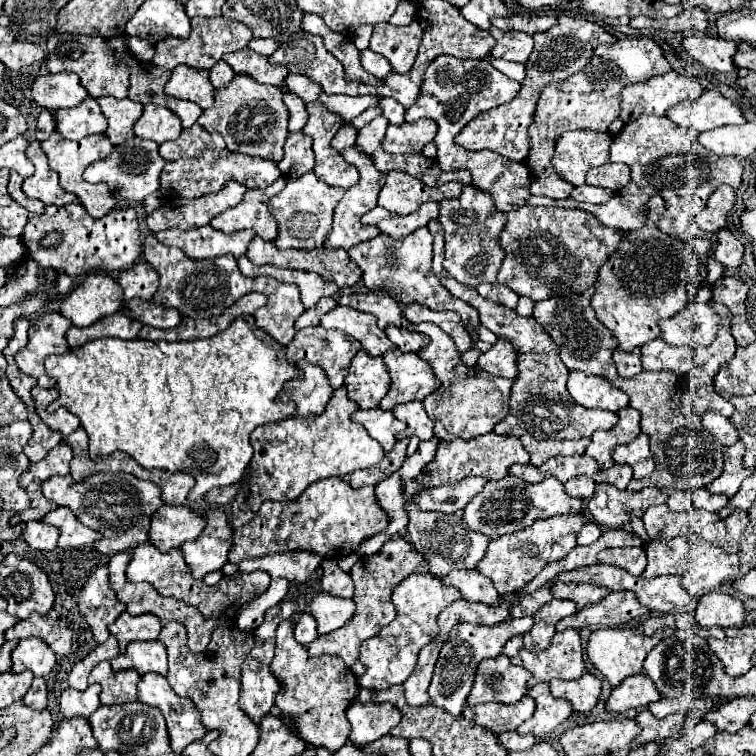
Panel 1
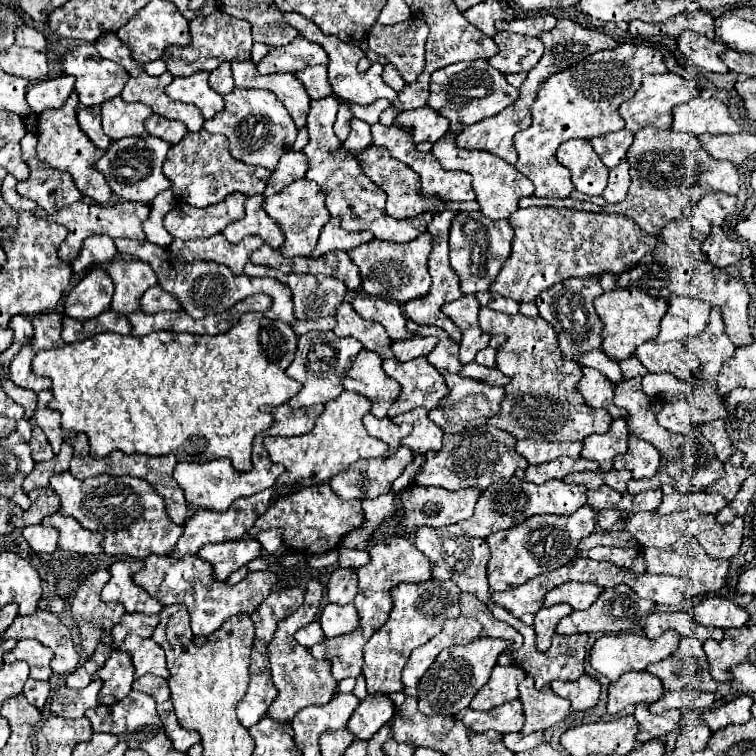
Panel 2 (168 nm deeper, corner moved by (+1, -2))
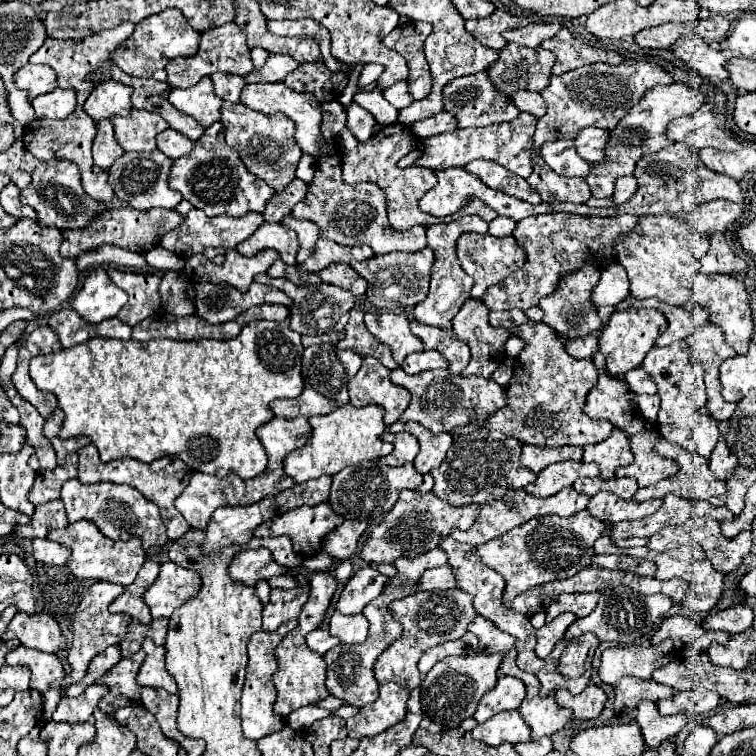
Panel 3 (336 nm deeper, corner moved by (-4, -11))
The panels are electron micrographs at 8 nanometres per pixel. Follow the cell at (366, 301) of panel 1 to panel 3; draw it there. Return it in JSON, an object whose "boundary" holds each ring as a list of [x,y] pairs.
{"boundary":[[[369,311],[369,313],[365,313],[365,327],[381,343],[391,347],[393,359],[397,363],[401,363],[409,353],[423,351],[423,343],[421,343],[421,339],[417,339],[411,333],[409,319],[405,315]]]}

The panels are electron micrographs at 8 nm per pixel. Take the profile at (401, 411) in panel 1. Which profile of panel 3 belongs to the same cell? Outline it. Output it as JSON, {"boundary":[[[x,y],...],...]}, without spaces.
{"boundary":[[[407,421],[407,423],[393,423],[389,425],[389,431],[393,433],[399,433],[399,431],[409,431],[417,437],[419,441],[419,453],[415,457],[415,469],[425,475],[429,473],[433,467],[439,467],[445,459],[445,453],[449,451],[451,443],[453,443],[453,437],[449,433],[439,433],[439,435],[433,435],[431,431],[427,431],[427,427],[423,427],[421,423],[417,421]]]}

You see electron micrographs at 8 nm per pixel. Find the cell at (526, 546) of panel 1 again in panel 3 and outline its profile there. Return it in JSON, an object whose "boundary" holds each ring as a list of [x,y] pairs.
{"boundary":[[[587,509],[579,511],[573,517],[545,515],[545,517],[531,519],[529,523],[515,527],[479,545],[477,551],[485,565],[493,567],[503,575],[507,587],[501,601],[507,603],[531,587],[537,587],[555,579],[567,579],[579,569],[591,565],[591,557],[595,555],[593,543],[605,533],[605,529],[607,525],[595,519]]]}

